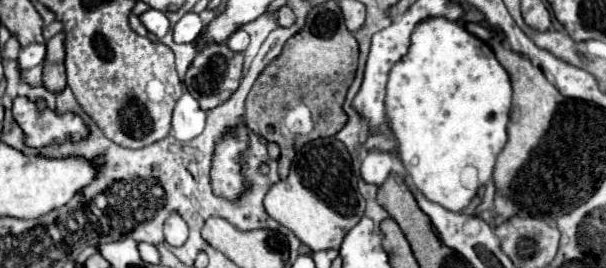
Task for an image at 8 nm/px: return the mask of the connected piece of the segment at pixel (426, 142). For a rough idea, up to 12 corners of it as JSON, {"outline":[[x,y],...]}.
{"outline":[[448,19],[386,87],[414,187],[462,211],[506,143],[510,77]]}

